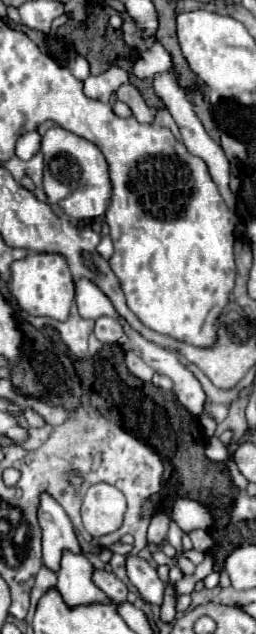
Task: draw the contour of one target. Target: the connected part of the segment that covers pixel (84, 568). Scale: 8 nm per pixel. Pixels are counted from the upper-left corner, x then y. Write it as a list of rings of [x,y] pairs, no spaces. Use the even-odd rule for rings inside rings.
[[[67,549],[63,551],[61,567],[57,571],[57,589],[65,597],[67,605],[107,601],[107,597],[93,585],[91,573],[93,573],[93,567],[83,555],[71,553]]]

